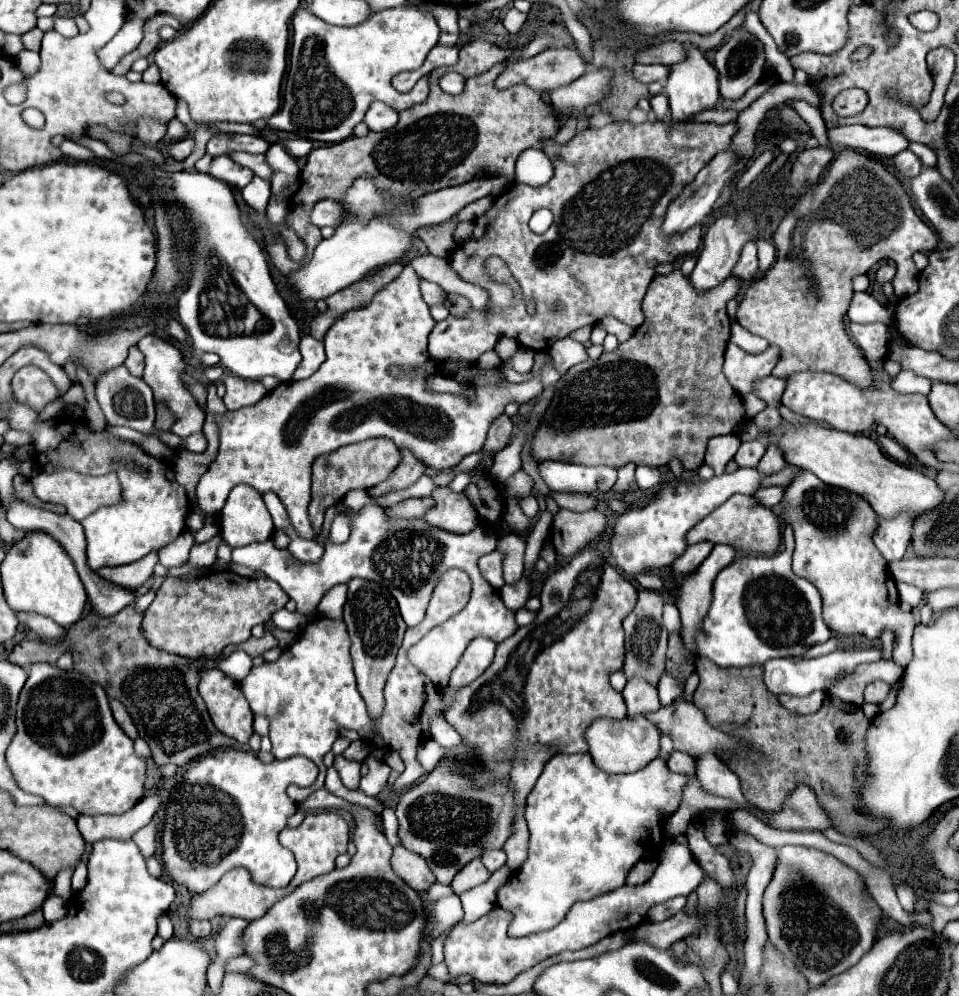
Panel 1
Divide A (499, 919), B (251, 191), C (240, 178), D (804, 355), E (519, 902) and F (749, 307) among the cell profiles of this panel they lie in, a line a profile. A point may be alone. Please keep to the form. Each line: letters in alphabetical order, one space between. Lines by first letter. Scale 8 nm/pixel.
A
B
C
D F
E

